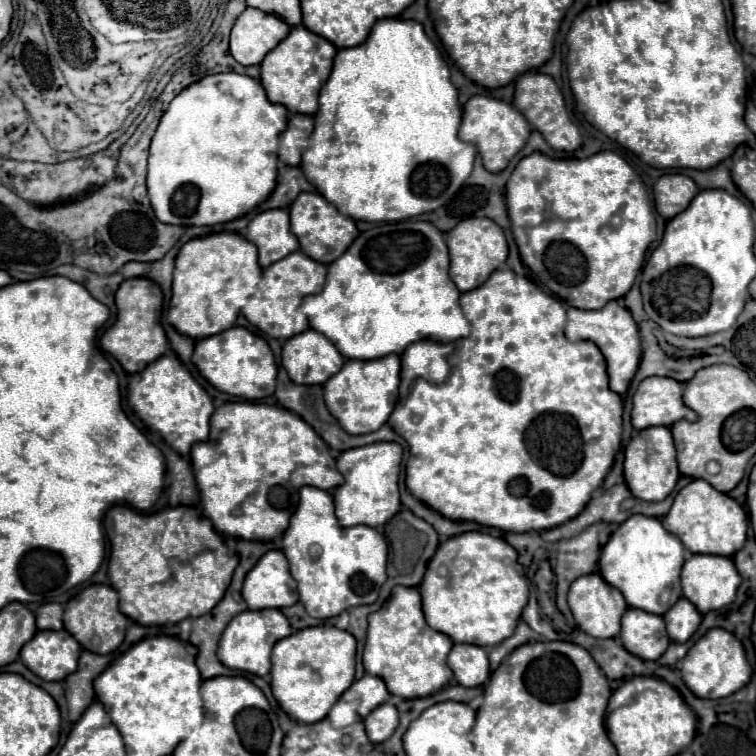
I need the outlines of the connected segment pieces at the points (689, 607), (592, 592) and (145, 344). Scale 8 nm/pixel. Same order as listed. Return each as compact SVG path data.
M679 598L679 602L667 614L663 614L669 638L673 642L687 642L699 628L701 618L701 612L697 612L697 608L693 608L693 604L689 604L685 598Z
M597 572L577 578L569 588L569 608L577 620L577 626L593 638L617 638L621 630L621 616L627 610L627 602L619 590L611 588Z
M131 278L125 280L115 292L115 304L119 310L117 322L101 336L99 344L107 354L117 358L127 372L135 374L141 372L145 364L151 364L153 360L161 358L169 350L165 332L159 324L161 308L163 308L163 292L159 284L149 278Z

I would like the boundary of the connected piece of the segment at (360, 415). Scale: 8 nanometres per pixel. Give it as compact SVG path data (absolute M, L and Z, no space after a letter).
M389 354L377 360L347 360L341 372L333 374L325 388L325 404L349 434L369 434L379 430L399 395L401 355Z

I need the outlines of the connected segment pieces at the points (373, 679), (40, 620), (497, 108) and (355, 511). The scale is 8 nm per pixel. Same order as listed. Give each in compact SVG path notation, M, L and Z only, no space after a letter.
M365 674L361 680L355 680L351 684L351 688L343 694L343 700L347 700L347 702L357 700L359 702L357 712L361 718L365 718L373 708L381 706L389 698L391 698L391 694L389 694L385 682L377 676L369 676L369 674Z
M43 604L37 612L37 628L39 630L61 630L63 628L63 622L61 622L61 616L63 616L63 608L61 604Z
M471 96L463 108L463 122L459 128L459 136L461 140L477 146L485 170L493 174L507 168L509 160L525 146L529 134L531 134L531 126L521 116L521 112L517 112L517 108L513 108L503 100L489 96Z
M375 442L361 448L345 450L337 460L337 470L343 474L343 486L333 490L335 514L341 526L365 524L371 528L385 526L399 510L399 470L401 470L401 446L395 442Z

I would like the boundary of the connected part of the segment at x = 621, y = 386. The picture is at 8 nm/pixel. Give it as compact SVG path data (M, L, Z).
M611 300L601 310L579 310L579 308L567 308L567 328L565 336L575 340L591 340L599 346L607 360L607 374L609 374L609 388L617 394L625 394L629 388L631 378L637 372L639 360L641 360L641 340L639 340L639 328L631 316L631 312L617 300Z

